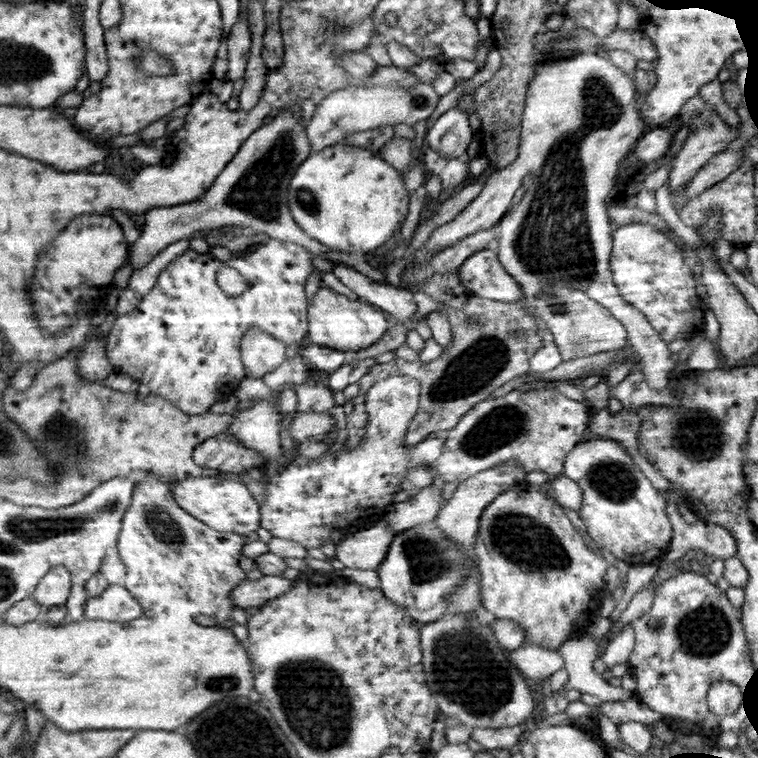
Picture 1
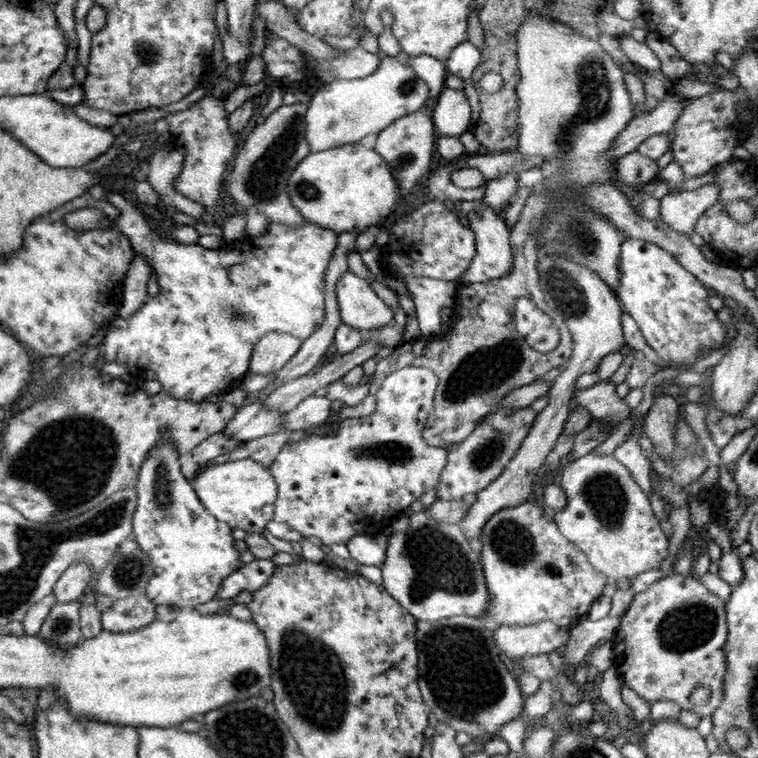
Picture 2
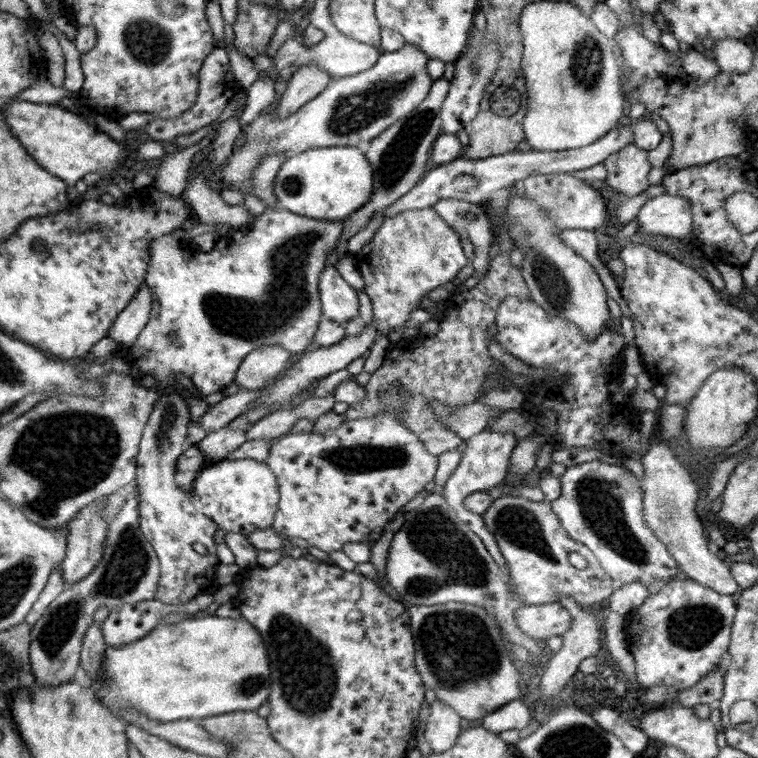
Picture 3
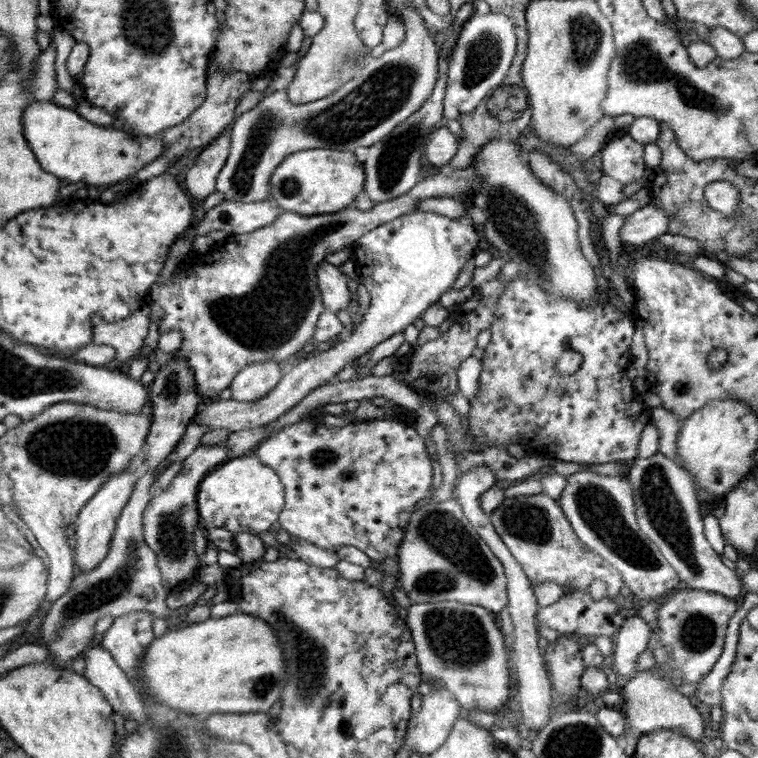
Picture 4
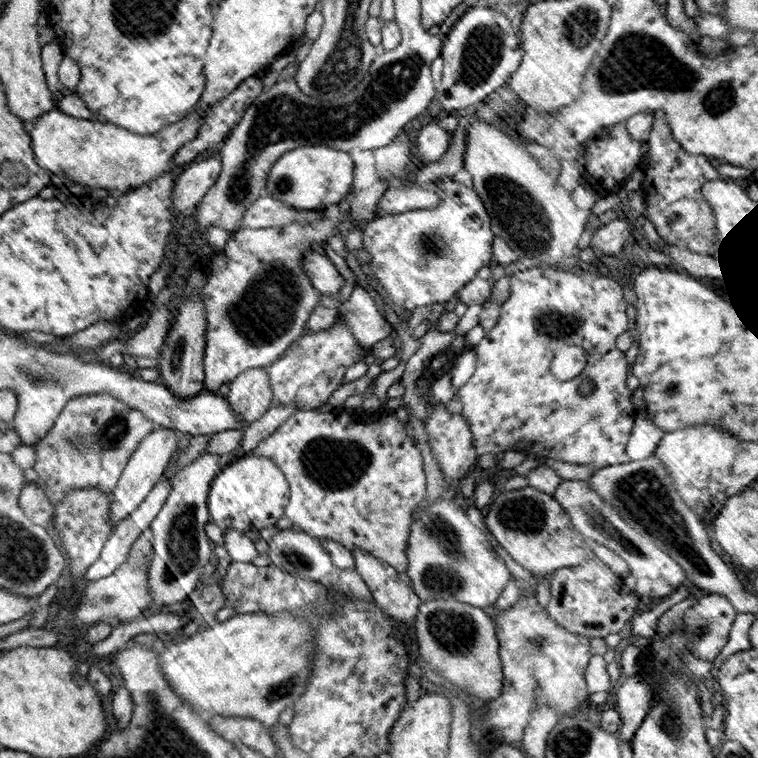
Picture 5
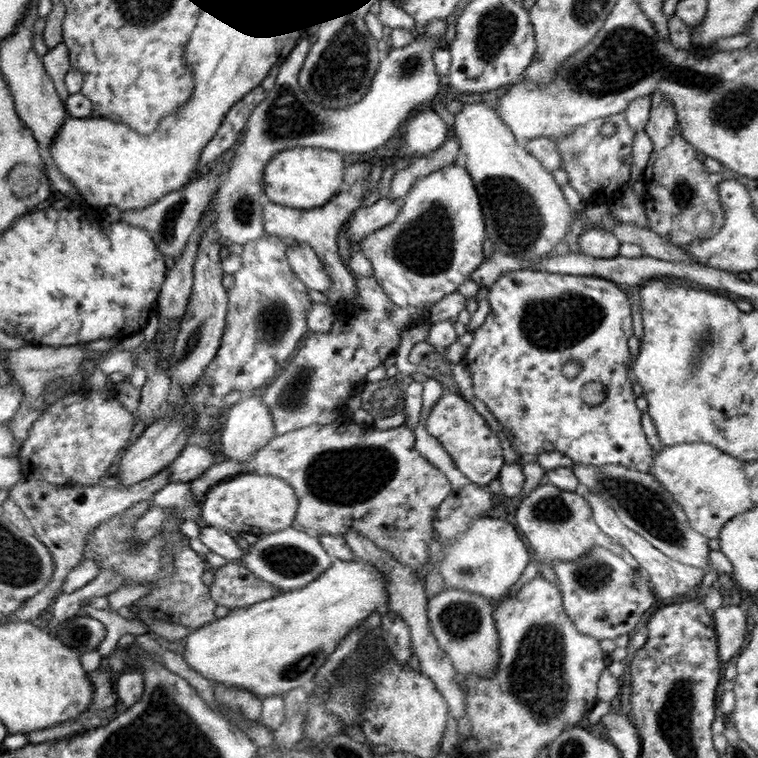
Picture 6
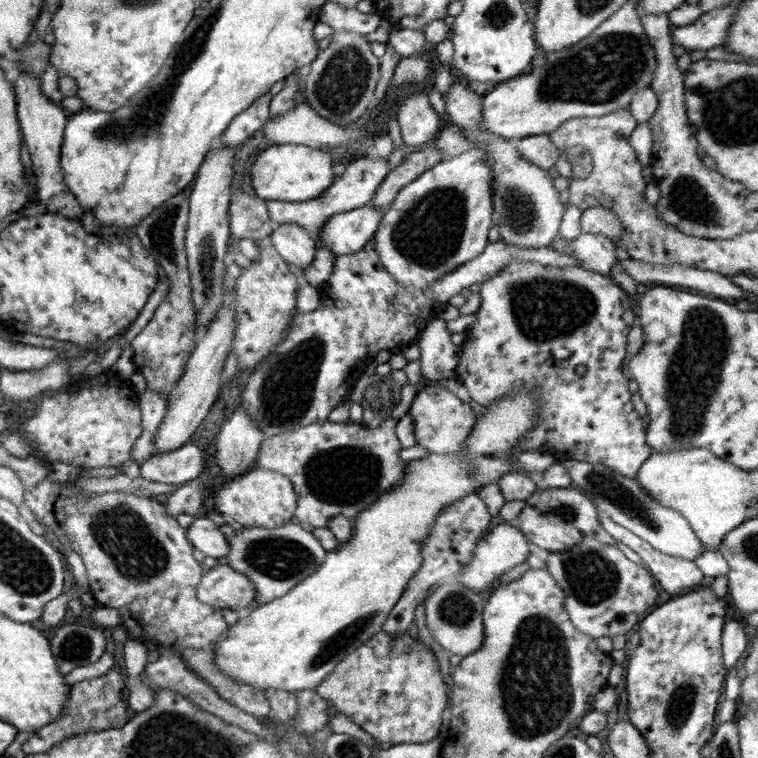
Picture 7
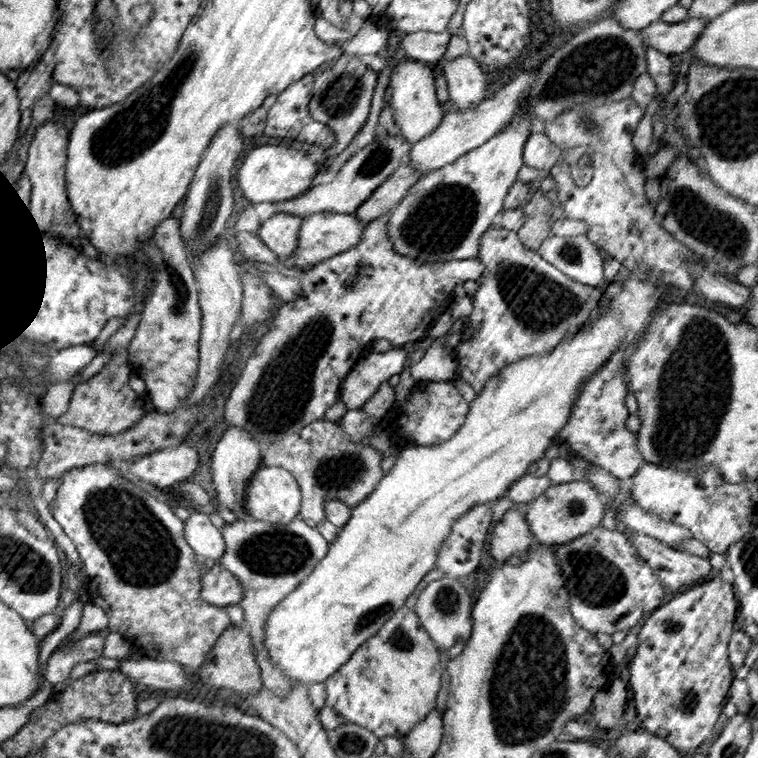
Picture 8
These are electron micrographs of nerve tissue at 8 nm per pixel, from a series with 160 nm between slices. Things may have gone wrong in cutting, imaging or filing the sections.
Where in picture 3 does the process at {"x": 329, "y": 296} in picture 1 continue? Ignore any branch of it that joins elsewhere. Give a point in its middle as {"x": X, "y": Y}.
{"x": 339, "y": 301}

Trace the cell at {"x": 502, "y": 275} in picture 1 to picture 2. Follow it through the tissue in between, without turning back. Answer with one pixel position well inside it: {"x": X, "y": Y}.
{"x": 494, "y": 257}

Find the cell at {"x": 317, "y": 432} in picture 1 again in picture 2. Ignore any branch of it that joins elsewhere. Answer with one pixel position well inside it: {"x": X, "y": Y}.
{"x": 311, "y": 412}

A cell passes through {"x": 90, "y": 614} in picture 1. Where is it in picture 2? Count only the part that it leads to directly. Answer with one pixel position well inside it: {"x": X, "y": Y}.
{"x": 135, "y": 612}

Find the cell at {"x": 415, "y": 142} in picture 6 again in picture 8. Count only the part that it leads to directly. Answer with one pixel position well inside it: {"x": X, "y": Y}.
{"x": 418, "y": 113}

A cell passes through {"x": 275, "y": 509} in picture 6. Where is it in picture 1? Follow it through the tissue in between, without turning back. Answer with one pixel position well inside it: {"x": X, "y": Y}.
{"x": 225, "y": 505}

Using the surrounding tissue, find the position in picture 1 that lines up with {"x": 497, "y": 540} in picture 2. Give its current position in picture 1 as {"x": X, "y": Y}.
{"x": 502, "y": 522}

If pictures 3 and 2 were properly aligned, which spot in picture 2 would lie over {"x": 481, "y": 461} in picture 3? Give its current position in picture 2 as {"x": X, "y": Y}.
{"x": 484, "y": 465}

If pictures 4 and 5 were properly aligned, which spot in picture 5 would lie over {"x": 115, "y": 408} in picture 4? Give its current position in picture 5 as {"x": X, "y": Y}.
{"x": 125, "y": 404}

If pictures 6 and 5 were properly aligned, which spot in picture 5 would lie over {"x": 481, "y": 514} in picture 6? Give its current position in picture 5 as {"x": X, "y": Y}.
{"x": 459, "y": 517}

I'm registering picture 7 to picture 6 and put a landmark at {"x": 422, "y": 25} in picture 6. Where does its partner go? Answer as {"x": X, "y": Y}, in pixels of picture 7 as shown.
{"x": 422, "y": 27}

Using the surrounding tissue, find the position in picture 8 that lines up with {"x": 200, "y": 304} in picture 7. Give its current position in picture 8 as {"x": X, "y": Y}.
{"x": 194, "y": 303}

